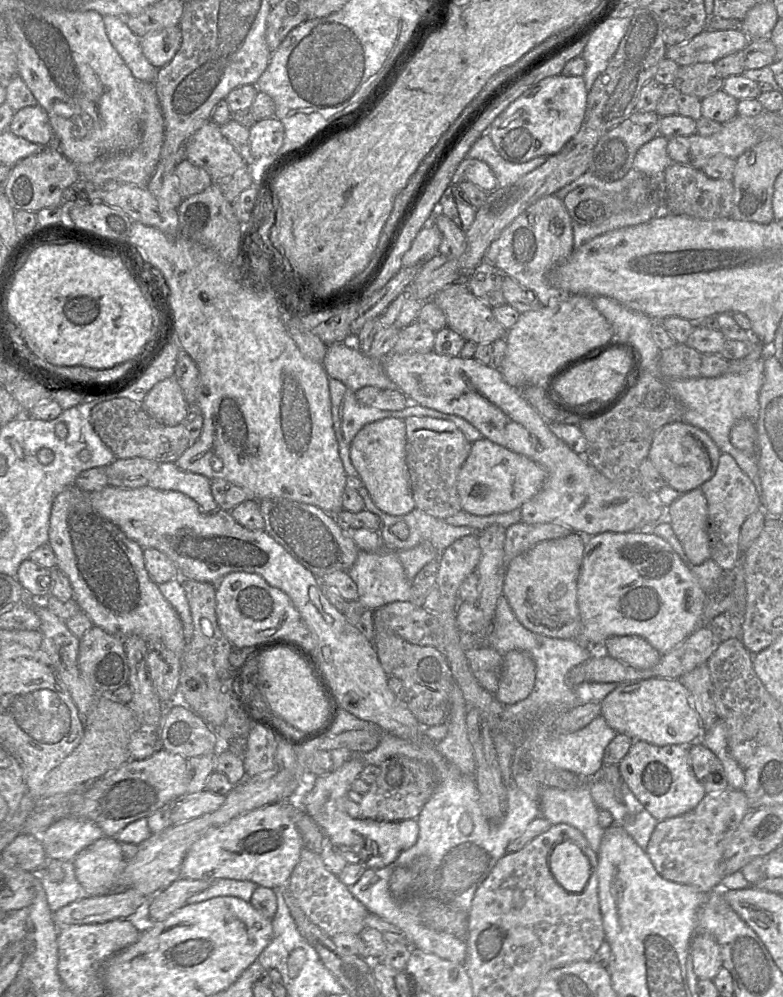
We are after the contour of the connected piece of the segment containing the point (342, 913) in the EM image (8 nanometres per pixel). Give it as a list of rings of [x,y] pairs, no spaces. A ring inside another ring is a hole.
[[[304,847],[286,886],[310,921],[329,937],[343,932],[358,935],[366,927],[365,919],[369,911],[350,893],[348,887],[325,867],[320,854]]]

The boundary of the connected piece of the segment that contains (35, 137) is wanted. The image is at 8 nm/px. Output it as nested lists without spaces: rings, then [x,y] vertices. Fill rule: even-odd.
[[[39,105],[14,112],[8,131],[40,146],[49,146],[53,143],[53,131],[48,115]]]

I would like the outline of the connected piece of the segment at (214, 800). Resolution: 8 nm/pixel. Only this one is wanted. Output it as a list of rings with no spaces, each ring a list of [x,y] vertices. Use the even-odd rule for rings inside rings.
[[[206,789],[185,795],[173,803],[171,824],[189,821],[218,810],[225,802],[224,795],[214,794]]]

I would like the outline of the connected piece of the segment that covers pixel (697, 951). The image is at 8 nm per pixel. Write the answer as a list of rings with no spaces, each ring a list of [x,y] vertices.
[[[695,934],[691,940],[689,955],[698,979],[713,980],[723,967],[720,947],[712,935]]]

